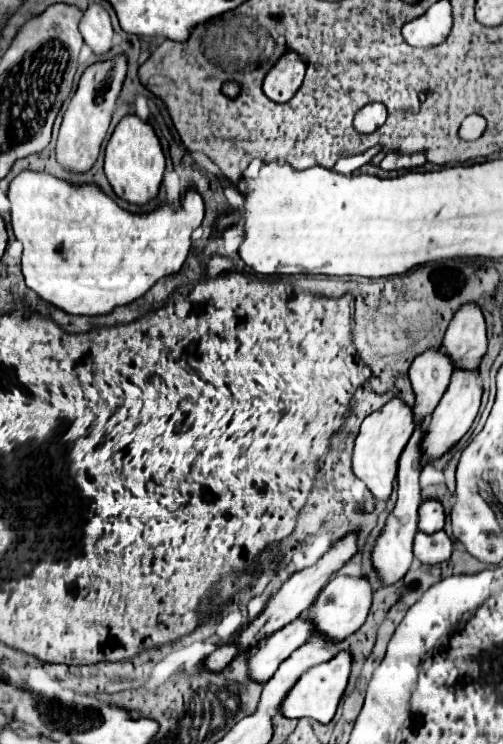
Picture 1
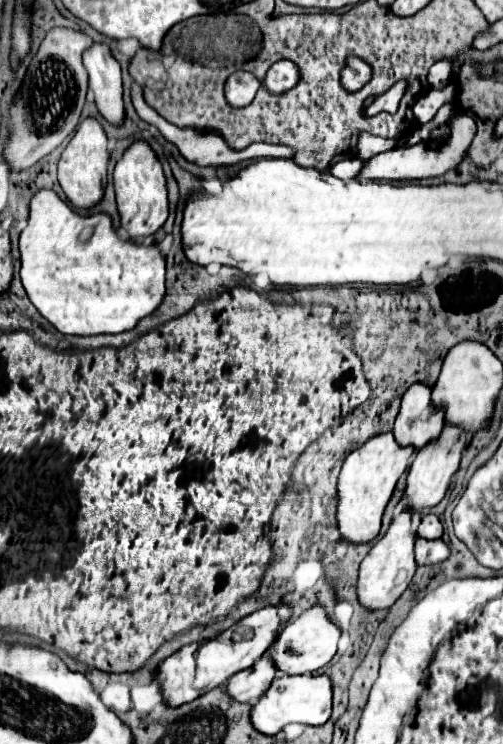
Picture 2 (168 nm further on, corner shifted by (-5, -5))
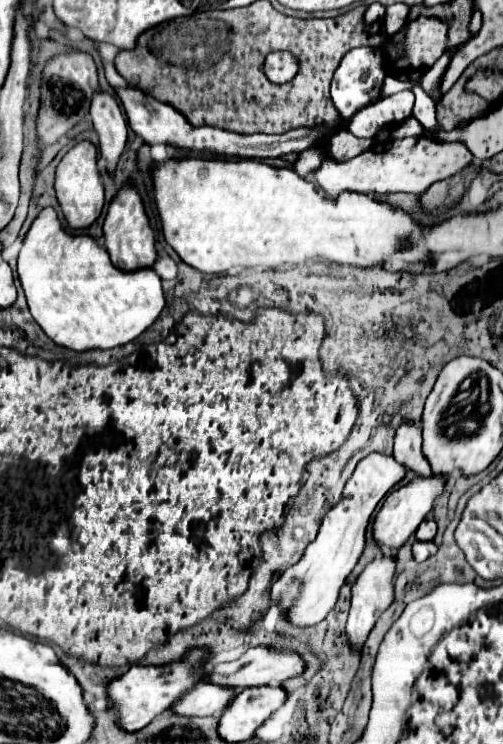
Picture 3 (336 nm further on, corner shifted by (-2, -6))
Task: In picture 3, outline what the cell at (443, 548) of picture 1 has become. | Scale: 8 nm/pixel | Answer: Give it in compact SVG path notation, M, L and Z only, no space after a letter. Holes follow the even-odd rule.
M416 541L412 549L414 549L414 559L416 559L418 563L426 561L430 555L434 555L434 553L438 551L438 547L436 547L436 543L434 543L434 541L426 541L426 543Z

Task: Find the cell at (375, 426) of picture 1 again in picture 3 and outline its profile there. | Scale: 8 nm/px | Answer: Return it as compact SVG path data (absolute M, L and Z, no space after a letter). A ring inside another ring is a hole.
M368 455L362 459L350 477L350 481L344 487L342 499L336 507L328 511L328 515L322 521L320 533L316 541L312 541L300 559L298 565L286 571L286 583L284 587L290 591L294 585L298 585L296 595L290 597L290 603L286 607L280 607L280 613L296 627L310 627L320 623L328 611L336 605L338 591L344 585L346 577L354 569L358 557L364 549L364 535L370 521L370 515L374 513L380 499L404 479L406 467L394 461L388 455Z

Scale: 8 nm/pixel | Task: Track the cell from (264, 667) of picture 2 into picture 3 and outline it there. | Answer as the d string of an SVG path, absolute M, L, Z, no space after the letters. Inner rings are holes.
M198 683L198 687L192 687L170 707L174 715L186 715L186 717L218 717L222 709L238 695L240 689L230 689L230 687L218 687L210 683Z

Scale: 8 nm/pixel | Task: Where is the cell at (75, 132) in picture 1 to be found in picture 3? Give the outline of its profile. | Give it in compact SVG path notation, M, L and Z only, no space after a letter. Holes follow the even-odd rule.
M82 141L72 147L60 161L56 169L56 199L62 207L62 213L68 221L70 229L86 229L90 227L102 213L104 207L104 187L96 165L98 151L90 141Z

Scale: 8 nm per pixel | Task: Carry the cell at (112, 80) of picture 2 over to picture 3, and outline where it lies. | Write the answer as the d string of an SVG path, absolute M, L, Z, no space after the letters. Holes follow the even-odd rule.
M102 91L92 99L90 117L100 139L100 157L106 161L106 171L112 175L126 145L126 119L116 97Z

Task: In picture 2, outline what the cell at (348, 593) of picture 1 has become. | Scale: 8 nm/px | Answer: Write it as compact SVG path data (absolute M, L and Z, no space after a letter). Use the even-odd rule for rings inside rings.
M321 604L307 608L299 618L287 622L279 632L273 644L273 662L279 670L287 674L307 674L323 668L337 652L337 642L341 636L341 628L331 622L327 610Z

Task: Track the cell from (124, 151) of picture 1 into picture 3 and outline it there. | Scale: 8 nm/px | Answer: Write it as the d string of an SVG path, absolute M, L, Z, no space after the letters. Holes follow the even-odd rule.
M126 185L118 191L114 201L110 203L108 215L104 219L104 247L112 259L112 263L122 271L138 271L144 267L154 267L158 257L154 247L154 231L148 223L142 199L132 185Z

